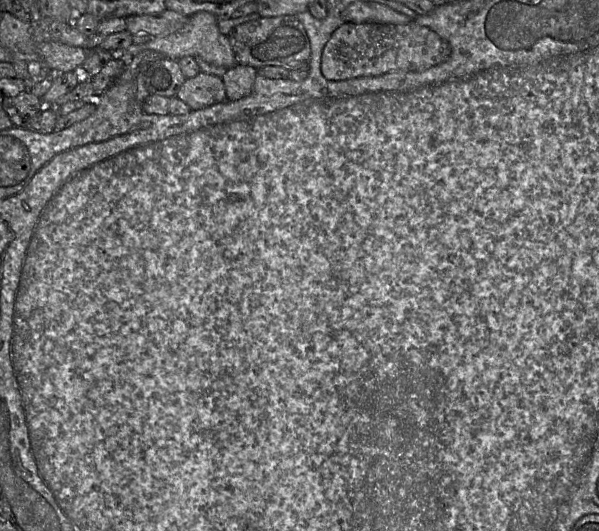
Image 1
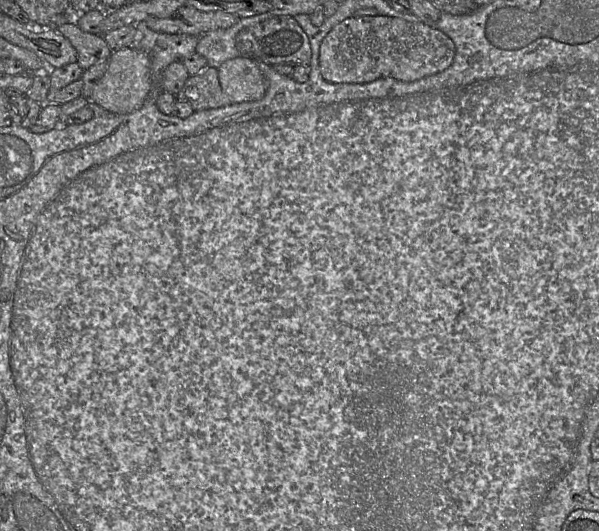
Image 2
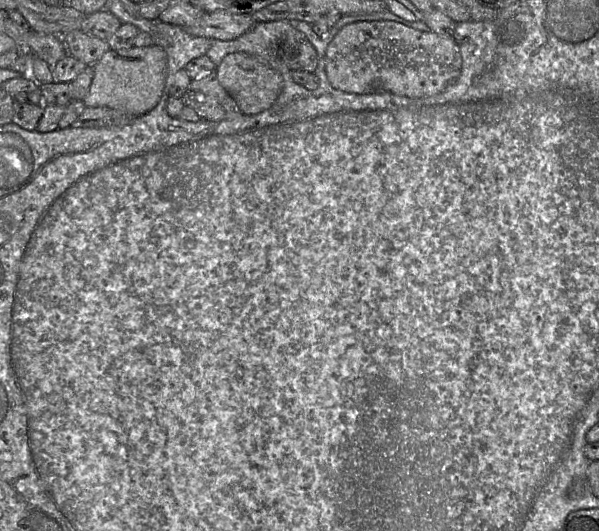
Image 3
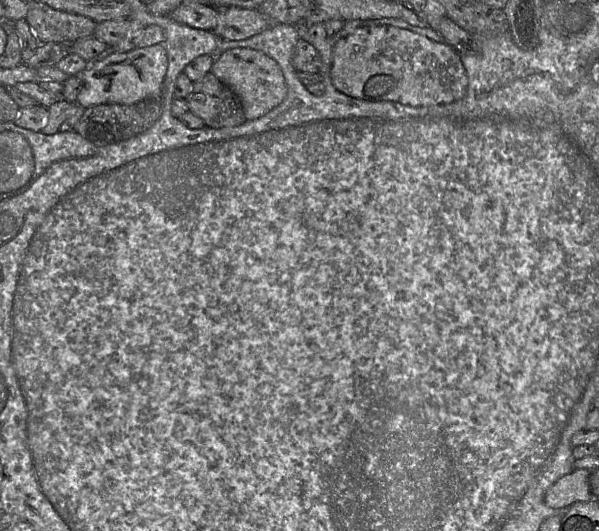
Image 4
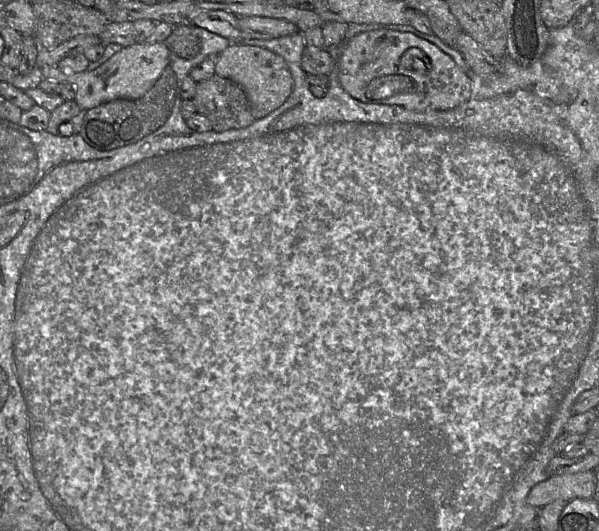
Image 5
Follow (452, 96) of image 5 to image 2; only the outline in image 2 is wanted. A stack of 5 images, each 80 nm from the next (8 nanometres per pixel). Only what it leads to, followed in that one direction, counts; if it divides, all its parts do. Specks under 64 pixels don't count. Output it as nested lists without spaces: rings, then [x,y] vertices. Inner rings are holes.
[[[354,16],[336,25],[320,46],[320,70],[331,83],[368,83],[391,77],[401,81],[415,81],[448,67],[454,56],[454,43],[445,33],[422,22],[408,22],[389,16]]]

